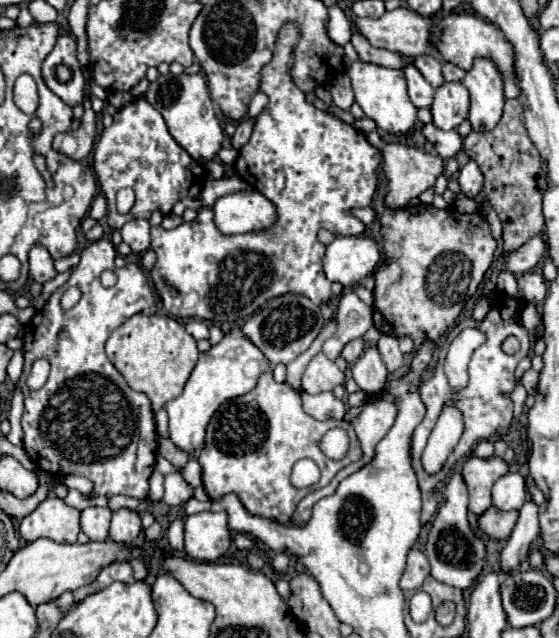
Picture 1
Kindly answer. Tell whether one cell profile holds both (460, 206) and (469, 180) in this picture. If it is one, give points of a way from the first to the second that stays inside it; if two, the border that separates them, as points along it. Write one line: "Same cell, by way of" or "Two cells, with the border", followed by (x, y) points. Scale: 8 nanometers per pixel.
Two cells, with the border (461, 196), (466, 196), (470, 199), (478, 199)

